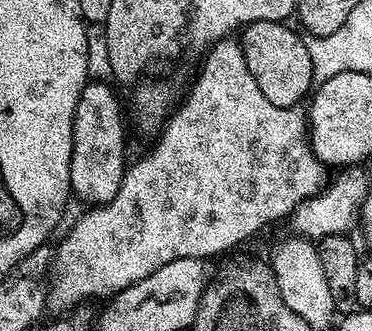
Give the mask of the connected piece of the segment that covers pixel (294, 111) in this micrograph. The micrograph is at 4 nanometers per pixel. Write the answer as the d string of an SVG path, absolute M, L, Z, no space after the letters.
M228 38L226 40L219 40L216 44L212 44L210 48L206 49L205 55L207 56L203 60L203 65L199 68L199 73L195 76L195 81L191 84L191 89L187 92L187 97L183 100L183 105L176 107L174 111L172 111L165 127L162 129L159 141L155 144L155 149L152 150L151 153L148 154L144 160L139 160L130 165L127 171L123 174L123 181L121 182L121 190L117 190L117 194L113 199L111 199L110 204L104 204L102 206L91 206L86 209L87 213L84 214L83 217L80 218L79 221L76 222L75 225L72 226L71 229L67 232L67 237L63 240L63 249L60 252L56 251L53 256L54 263L59 264L59 273L55 276L55 285L50 285L49 288L49 304L53 309L56 308L56 313L59 314L67 314L72 310L86 305L87 300L91 300L94 296L105 296L105 298L111 298L115 295L116 292L119 292L123 288L128 288L129 286L133 286L137 282L141 282L141 278L149 278L149 274L153 274L153 270L161 270L161 266L169 266L169 262L173 262L177 258L193 258L194 260L202 260L206 261L208 259L207 256L219 256L222 252L227 252L230 248L235 248L238 246L242 240L247 240L250 236L255 236L259 231L262 230L266 224L271 224L274 220L283 220L286 221L288 217L290 217L291 213L295 211L299 205L305 203L309 198L313 198L314 196L318 196L320 192L323 191L324 188L327 187L329 183L329 175L327 176L328 169L318 160L315 156L315 151L311 148L311 141L309 139L309 125L307 123L307 118L302 107L296 106L293 108L282 108L281 106L273 106L273 102L269 102L269 98L265 98L265 94L261 94L261 86L257 86L257 81L253 79L253 74L249 74L249 66L245 62L245 54L243 53L242 43L238 39Z

